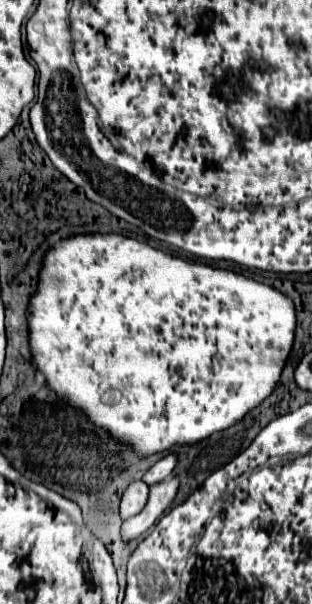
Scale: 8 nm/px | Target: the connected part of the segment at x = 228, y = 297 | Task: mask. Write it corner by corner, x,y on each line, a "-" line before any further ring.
118,233
72,235
54,241
42,257
38,287
34,295
30,295
26,319
28,319
28,345
32,353
32,363
44,375
46,387
50,387
50,391
56,395
58,401
74,407
76,411
82,411
80,415
86,417
90,425
106,431
106,435
112,437
114,441
128,445
140,459
150,457
154,453
164,453
176,445
200,443
208,439
212,433
226,431
228,427
240,423
276,389
286,359
292,351
296,331
296,307
292,299
280,293
278,289
258,283
230,269
218,269
202,263
184,261
180,257
154,249
144,241
124,237

